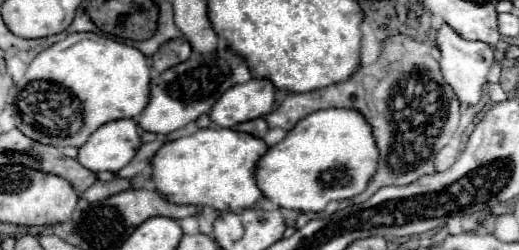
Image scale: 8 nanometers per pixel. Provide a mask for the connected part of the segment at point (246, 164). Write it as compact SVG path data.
M221 126L203 128L161 146L153 156L153 182L155 188L175 204L201 204L225 212L253 208L263 198L255 172L257 162L267 150L269 146L263 138L253 134Z

